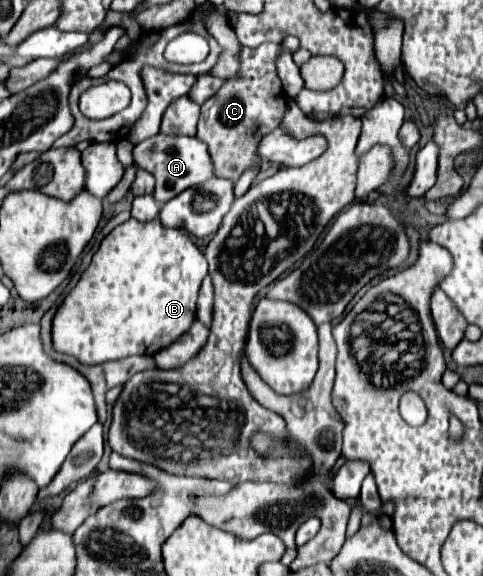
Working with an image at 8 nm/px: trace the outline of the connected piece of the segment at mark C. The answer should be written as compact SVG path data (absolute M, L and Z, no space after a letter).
M278 44L242 48L238 74L234 78L228 78L222 88L202 104L198 138L208 146L214 174L220 178L238 180L248 166L260 164L260 156L256 150L258 142L280 124L282 112L286 108L286 98L274 66L276 56Z

